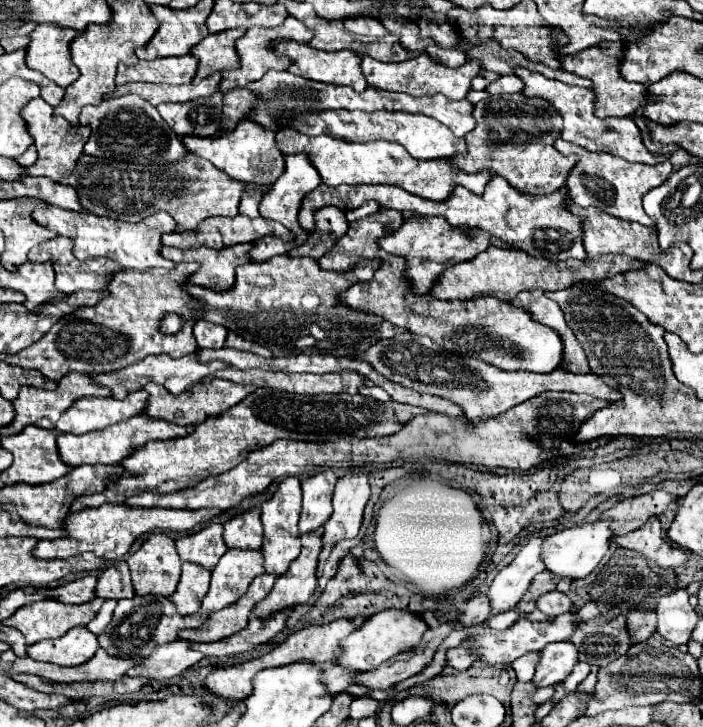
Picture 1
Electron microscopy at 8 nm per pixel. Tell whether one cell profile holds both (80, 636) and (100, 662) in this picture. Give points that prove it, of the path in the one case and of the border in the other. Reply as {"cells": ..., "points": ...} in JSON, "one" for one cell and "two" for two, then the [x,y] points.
{"cells":"two","points":[[27,656],[35,661],[52,663],[56,666],[76,667],[89,661],[100,648]]}

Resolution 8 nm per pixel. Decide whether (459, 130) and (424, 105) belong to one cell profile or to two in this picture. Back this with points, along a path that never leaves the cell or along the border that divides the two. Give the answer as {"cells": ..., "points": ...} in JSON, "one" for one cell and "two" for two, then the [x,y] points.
{"cells":"one","points":[[445,114]]}

